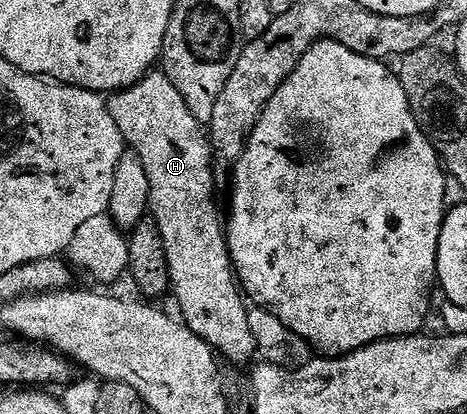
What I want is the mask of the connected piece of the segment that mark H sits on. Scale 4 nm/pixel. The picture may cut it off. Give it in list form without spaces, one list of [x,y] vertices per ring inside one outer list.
[[[161,70],[150,72],[135,86],[112,93],[107,103],[128,151],[139,154],[139,162],[143,162],[143,170],[147,170],[147,182],[151,186],[149,212],[151,219],[159,226],[159,234],[163,234],[163,246],[167,246],[171,296],[177,299],[180,319],[196,336],[203,338],[203,342],[210,344],[218,357],[226,361],[229,359],[233,364],[247,363],[257,356],[249,321],[250,305],[233,270],[222,213],[221,216],[217,213],[217,200],[213,197],[215,153],[206,129],[195,118],[195,114],[187,110],[187,102],[183,102],[183,94],[175,90],[175,82],[171,82],[171,78],[167,78]]]

